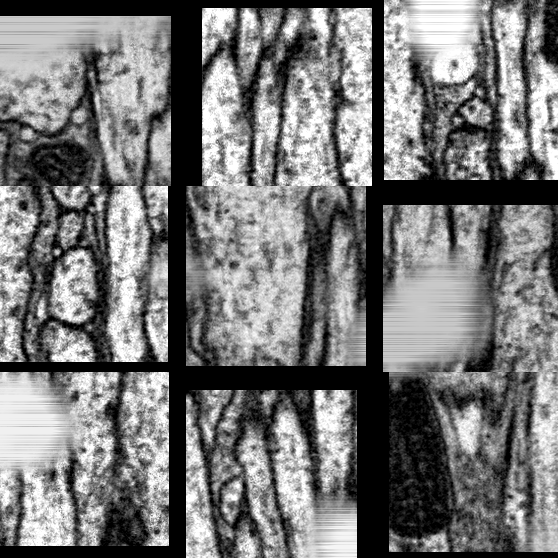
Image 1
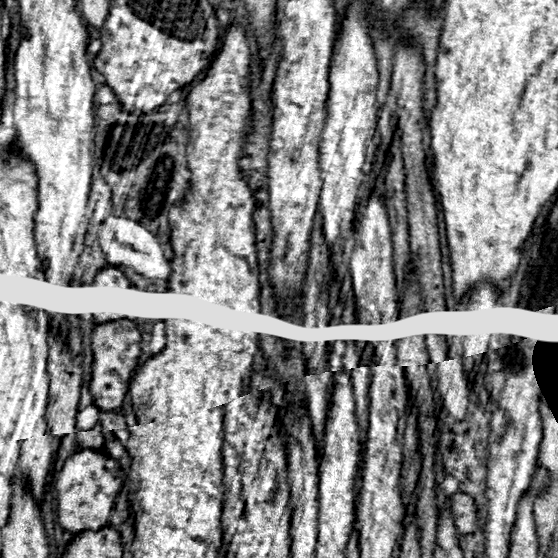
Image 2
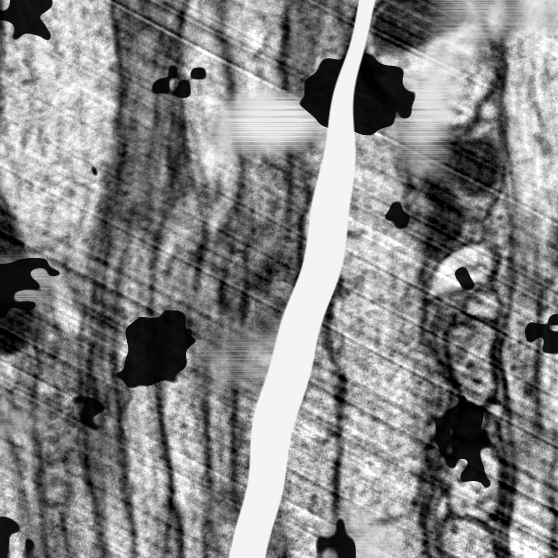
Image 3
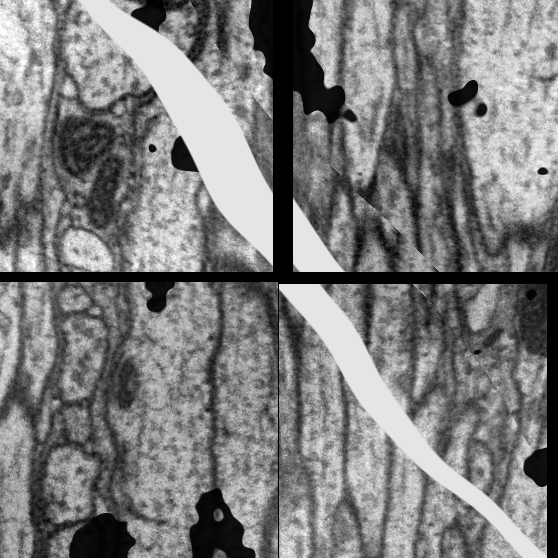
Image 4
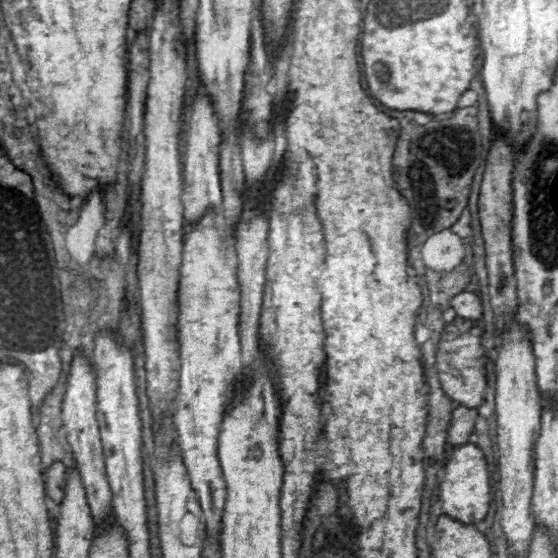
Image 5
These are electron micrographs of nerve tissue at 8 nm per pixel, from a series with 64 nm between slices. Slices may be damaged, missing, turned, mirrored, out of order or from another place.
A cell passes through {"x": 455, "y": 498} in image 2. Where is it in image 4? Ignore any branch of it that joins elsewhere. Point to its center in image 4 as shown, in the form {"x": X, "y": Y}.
{"x": 480, "y": 471}

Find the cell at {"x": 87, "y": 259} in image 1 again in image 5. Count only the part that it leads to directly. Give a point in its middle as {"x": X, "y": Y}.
{"x": 465, "y": 491}

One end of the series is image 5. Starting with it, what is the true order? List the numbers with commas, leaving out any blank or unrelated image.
5, 1, 4, 3, 2

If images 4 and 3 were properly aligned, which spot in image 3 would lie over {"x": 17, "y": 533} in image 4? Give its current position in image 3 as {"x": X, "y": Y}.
{"x": 525, "y": 530}

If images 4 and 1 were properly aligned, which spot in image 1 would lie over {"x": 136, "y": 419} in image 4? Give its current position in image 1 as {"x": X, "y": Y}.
{"x": 10, "y": 223}

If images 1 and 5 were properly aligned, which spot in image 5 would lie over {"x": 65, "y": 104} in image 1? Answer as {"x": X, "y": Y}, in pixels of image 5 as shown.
{"x": 453, "y": 89}

